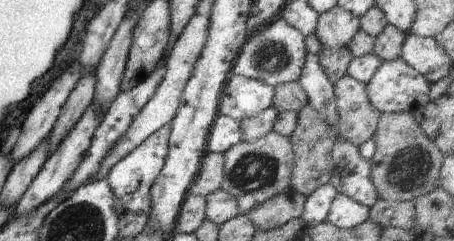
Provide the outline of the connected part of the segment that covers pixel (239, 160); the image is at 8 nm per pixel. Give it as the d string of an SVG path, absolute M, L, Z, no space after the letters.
M271 131L255 140L241 141L225 154L224 181L222 190L237 202L242 214L247 214L256 206L284 193L291 187L294 167L294 146L289 138Z

